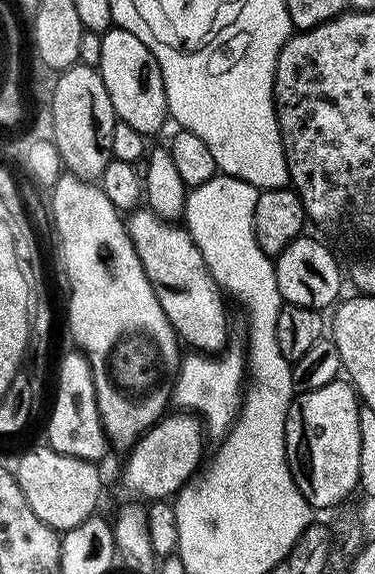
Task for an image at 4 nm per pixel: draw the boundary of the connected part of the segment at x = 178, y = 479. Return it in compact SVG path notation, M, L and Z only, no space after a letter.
M169 412L128 451L121 486L133 500L169 500L198 473L207 435L195 414Z

